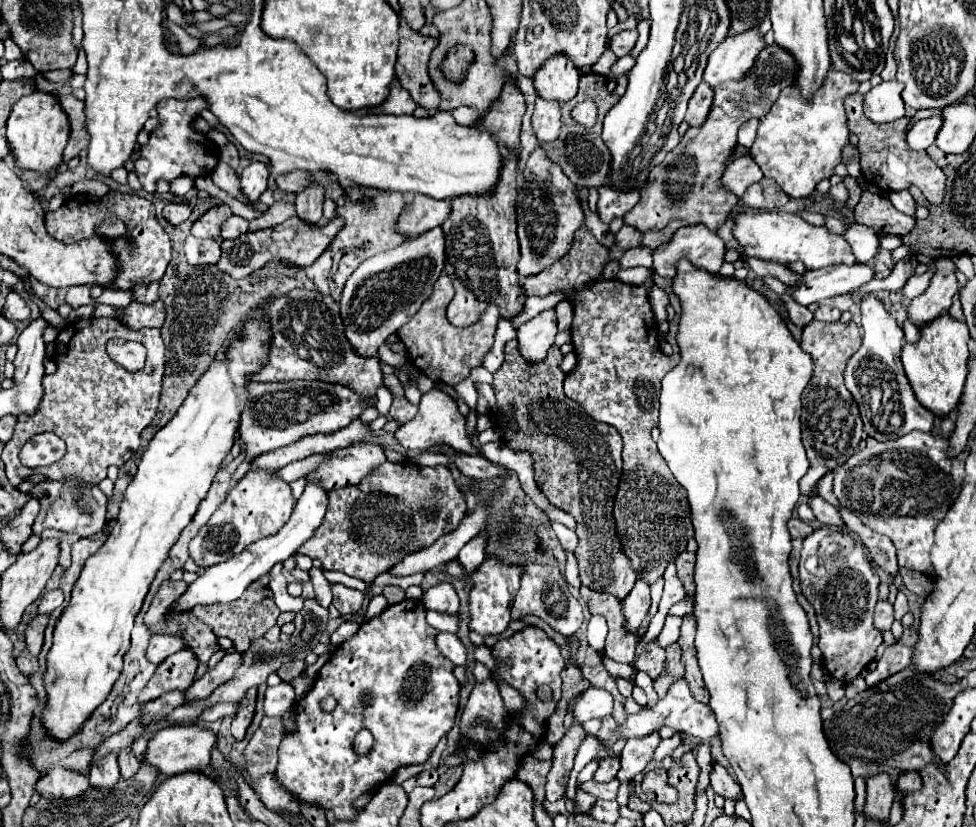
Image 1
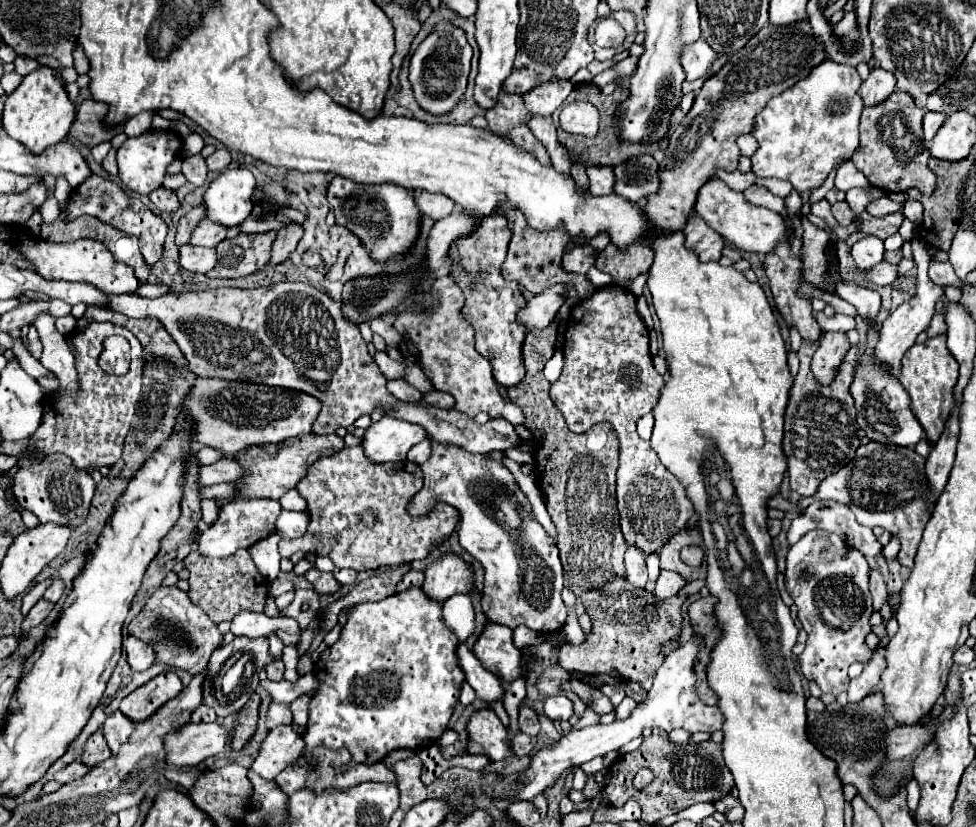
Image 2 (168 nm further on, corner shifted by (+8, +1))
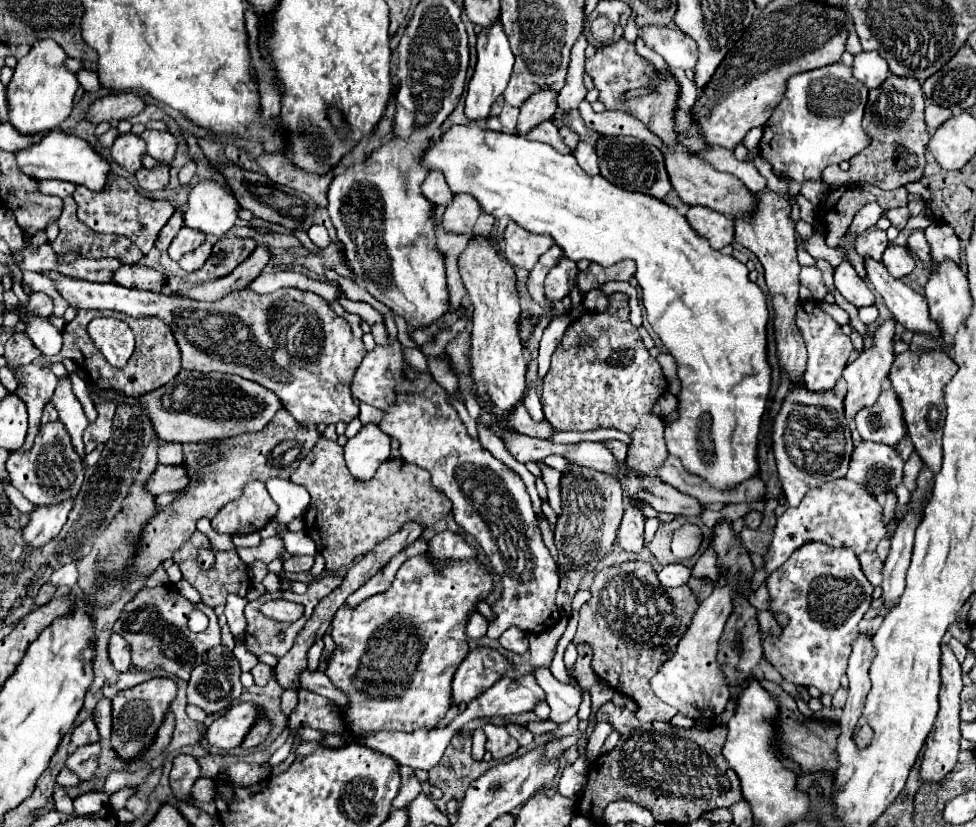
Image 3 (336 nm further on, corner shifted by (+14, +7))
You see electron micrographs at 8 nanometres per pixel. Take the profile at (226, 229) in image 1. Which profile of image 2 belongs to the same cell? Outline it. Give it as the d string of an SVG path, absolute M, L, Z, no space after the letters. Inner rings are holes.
M202 220L200 226L196 226L194 234L190 236L190 246L208 246L208 248L214 248L218 246L224 238L226 238L226 228L224 226L218 226L214 222L206 222Z

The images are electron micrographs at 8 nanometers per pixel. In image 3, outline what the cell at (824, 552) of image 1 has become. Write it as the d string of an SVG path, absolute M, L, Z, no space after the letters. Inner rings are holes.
M812 542L802 544L784 566L780 566L772 576L766 580L772 610L784 612L790 616L788 628L784 628L778 640L762 634L764 654L772 662L772 666L788 680L798 686L816 686L822 694L834 694L840 688L840 678L846 672L848 656L852 652L852 640L858 636L858 622L862 620L864 612L870 608L872 602L872 584L866 580L858 556L848 548L828 548L828 544Z

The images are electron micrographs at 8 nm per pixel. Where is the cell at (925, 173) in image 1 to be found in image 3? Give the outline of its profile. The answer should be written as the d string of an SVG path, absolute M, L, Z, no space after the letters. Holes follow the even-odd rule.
M890 76L890 78L886 78L886 82L880 88L870 90L868 104L866 104L864 118L862 118L862 128L870 136L870 146L864 148L860 154L856 154L850 160L850 170L842 171L838 165L831 165L823 171L822 182L828 186L828 190L840 188L846 182L864 182L864 184L872 184L880 190L896 190L908 182L920 180L924 164L926 164L924 148L930 140L930 134L928 134L926 124L924 124L924 94L922 94L918 80Z

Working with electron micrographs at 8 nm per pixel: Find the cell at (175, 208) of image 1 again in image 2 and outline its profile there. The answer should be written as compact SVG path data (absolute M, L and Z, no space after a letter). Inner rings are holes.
M164 186L156 188L148 198L156 204L156 208L158 208L158 210L174 212L174 210L178 210L178 208L180 208L180 202L178 202L178 198L176 198L174 190L168 190L168 188L164 188Z

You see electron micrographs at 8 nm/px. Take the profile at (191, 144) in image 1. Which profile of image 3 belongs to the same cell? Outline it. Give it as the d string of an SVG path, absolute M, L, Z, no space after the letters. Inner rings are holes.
M120 134L114 140L110 154L114 162L118 162L128 174L136 174L138 170L144 168L142 156L146 154L146 142L136 134Z

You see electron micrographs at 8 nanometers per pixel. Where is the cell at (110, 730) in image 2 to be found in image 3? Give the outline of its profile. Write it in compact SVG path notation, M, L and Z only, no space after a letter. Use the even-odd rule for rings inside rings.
M108 698L100 700L98 706L94 708L94 722L98 726L100 738L102 740L108 740L108 736L112 732L112 704L110 704Z

